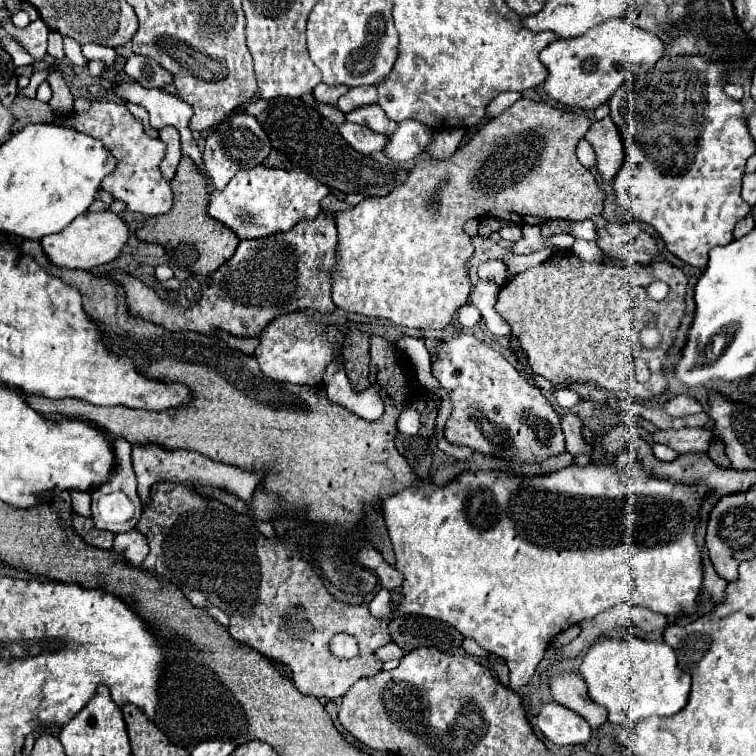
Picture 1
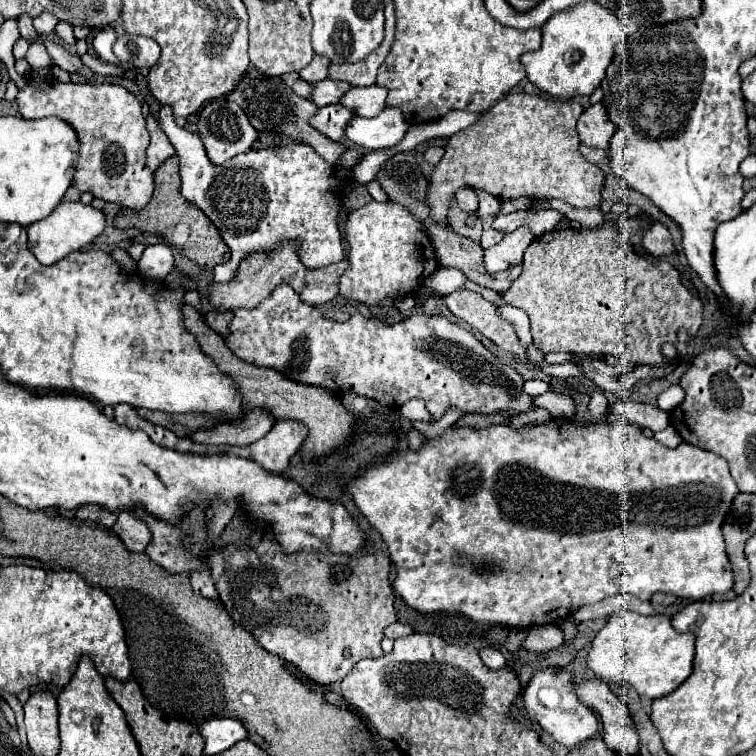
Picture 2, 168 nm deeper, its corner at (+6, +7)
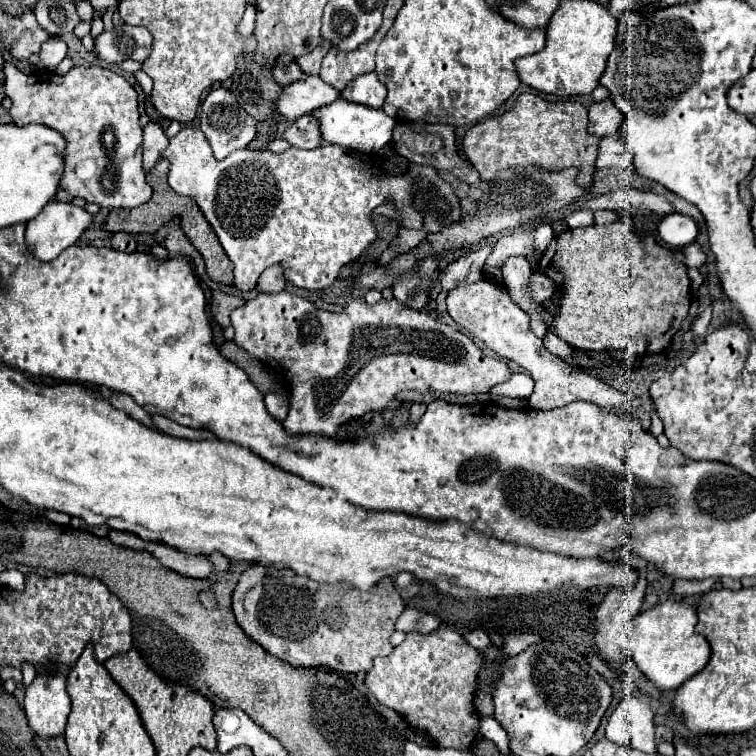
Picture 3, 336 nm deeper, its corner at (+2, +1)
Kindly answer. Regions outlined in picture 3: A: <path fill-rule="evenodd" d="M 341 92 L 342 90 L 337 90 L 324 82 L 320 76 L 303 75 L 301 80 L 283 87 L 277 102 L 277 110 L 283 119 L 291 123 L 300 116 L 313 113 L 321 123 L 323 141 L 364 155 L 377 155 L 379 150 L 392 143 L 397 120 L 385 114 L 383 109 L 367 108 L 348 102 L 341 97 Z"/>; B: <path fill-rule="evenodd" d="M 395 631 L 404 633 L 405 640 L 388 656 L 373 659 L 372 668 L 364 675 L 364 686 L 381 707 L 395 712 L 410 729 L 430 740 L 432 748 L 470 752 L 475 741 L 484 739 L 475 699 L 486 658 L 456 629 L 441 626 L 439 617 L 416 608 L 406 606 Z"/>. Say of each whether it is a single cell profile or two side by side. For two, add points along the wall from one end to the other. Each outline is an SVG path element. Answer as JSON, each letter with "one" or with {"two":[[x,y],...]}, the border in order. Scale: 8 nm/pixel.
{"A":{"two":[[342,97],[338,97],[331,103],[318,107],[311,112]]},"B":{"two":[[440,626],[429,633],[420,634],[413,631],[406,635]]}}

